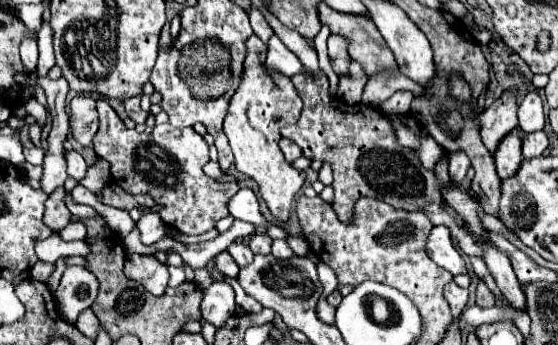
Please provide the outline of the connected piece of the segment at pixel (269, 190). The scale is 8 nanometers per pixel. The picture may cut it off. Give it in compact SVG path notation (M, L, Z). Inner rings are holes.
M255 34L247 38L245 48L247 54L243 62L241 84L229 100L223 130L233 148L237 170L251 176L257 182L259 192L267 202L271 214L279 222L285 222L289 218L293 200L305 182L305 172L291 168L291 164L285 162L283 152L279 150L279 140L281 140L281 128L287 124L295 124L295 120L299 120L303 104L299 100L299 94L295 92L293 82L287 76L267 68L265 64L267 46Z

